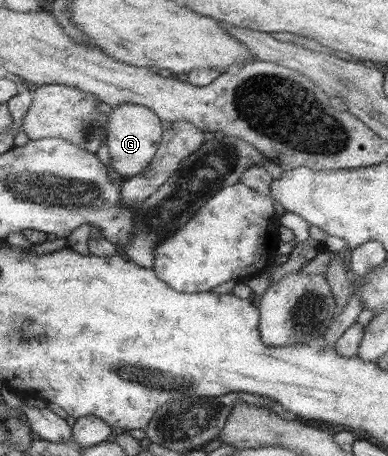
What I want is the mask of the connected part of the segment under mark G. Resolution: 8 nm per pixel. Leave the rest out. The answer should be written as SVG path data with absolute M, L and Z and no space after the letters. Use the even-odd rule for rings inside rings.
M124 103L119 107L113 107L107 115L106 145L111 168L120 179L133 178L149 166L159 150L160 140L163 138L163 131L159 126L160 118L149 108L135 103Z

